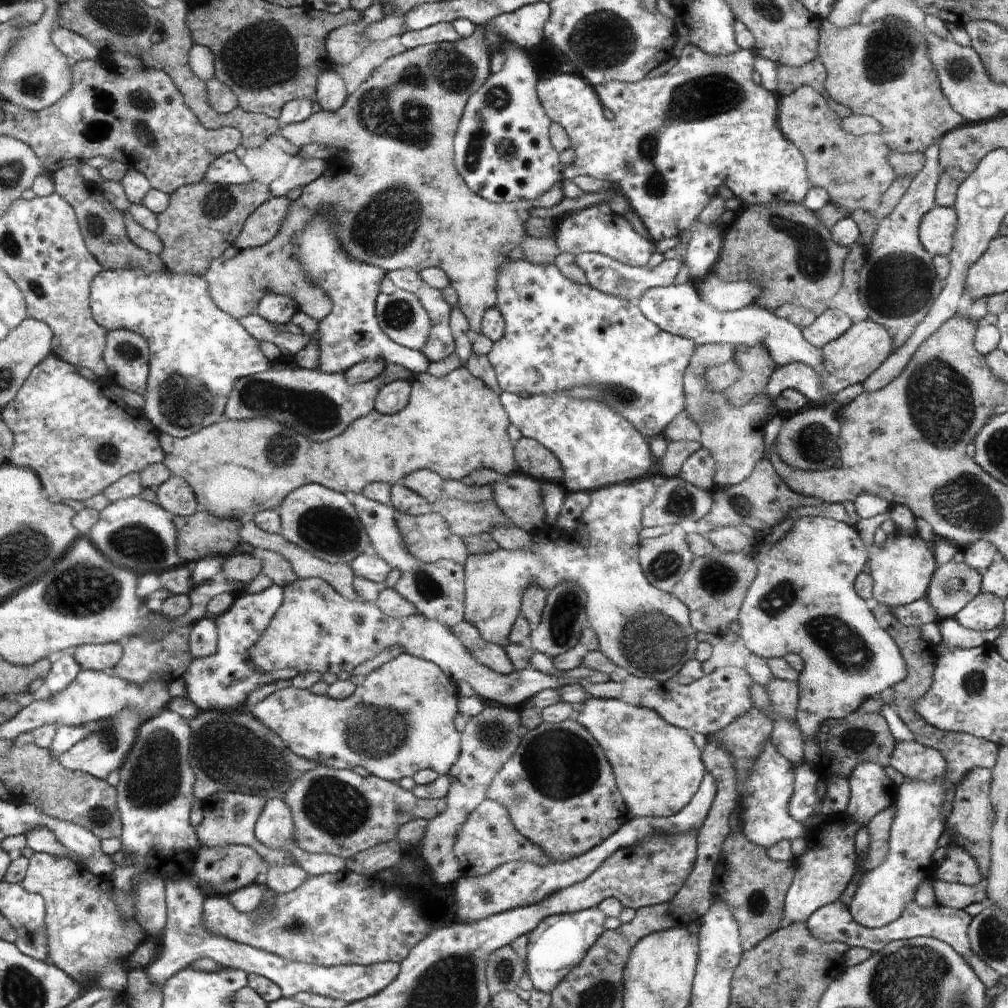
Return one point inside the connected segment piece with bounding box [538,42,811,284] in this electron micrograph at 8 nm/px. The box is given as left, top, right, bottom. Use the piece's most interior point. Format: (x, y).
(675, 139)

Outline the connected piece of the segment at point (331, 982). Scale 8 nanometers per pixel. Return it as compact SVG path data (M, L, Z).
M188 875L166 877L164 882L166 883L168 922L161 940L163 948L160 956L146 966L151 983L157 987L162 987L166 981L179 973L180 969L186 969L188 965L202 957L211 958L224 968L240 969L245 973L254 973L270 979L276 983L276 986L282 988L285 999L292 999L298 993L309 992L353 1003L380 993L399 976L399 970L402 967L400 963L392 961L371 965L351 964L325 967L285 959L268 951L237 943L220 935L213 935L203 922L201 902L205 895L197 882Z

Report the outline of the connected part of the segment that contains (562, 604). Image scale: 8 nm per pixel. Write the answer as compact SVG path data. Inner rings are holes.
M564 581L562 585L550 589L540 622L529 634L534 652L555 657L579 645L582 629L588 624L586 606L587 594L574 581Z

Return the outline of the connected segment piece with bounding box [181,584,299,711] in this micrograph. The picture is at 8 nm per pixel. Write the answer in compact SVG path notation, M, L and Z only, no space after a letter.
M273 584L259 593L241 592L232 606L215 619L217 624L217 651L213 655L194 657L181 676L184 678L187 697L199 711L238 711L245 709L246 699L252 690L282 678L294 678L299 671L282 669L264 672L254 669L251 648L259 641L285 599L283 587Z

